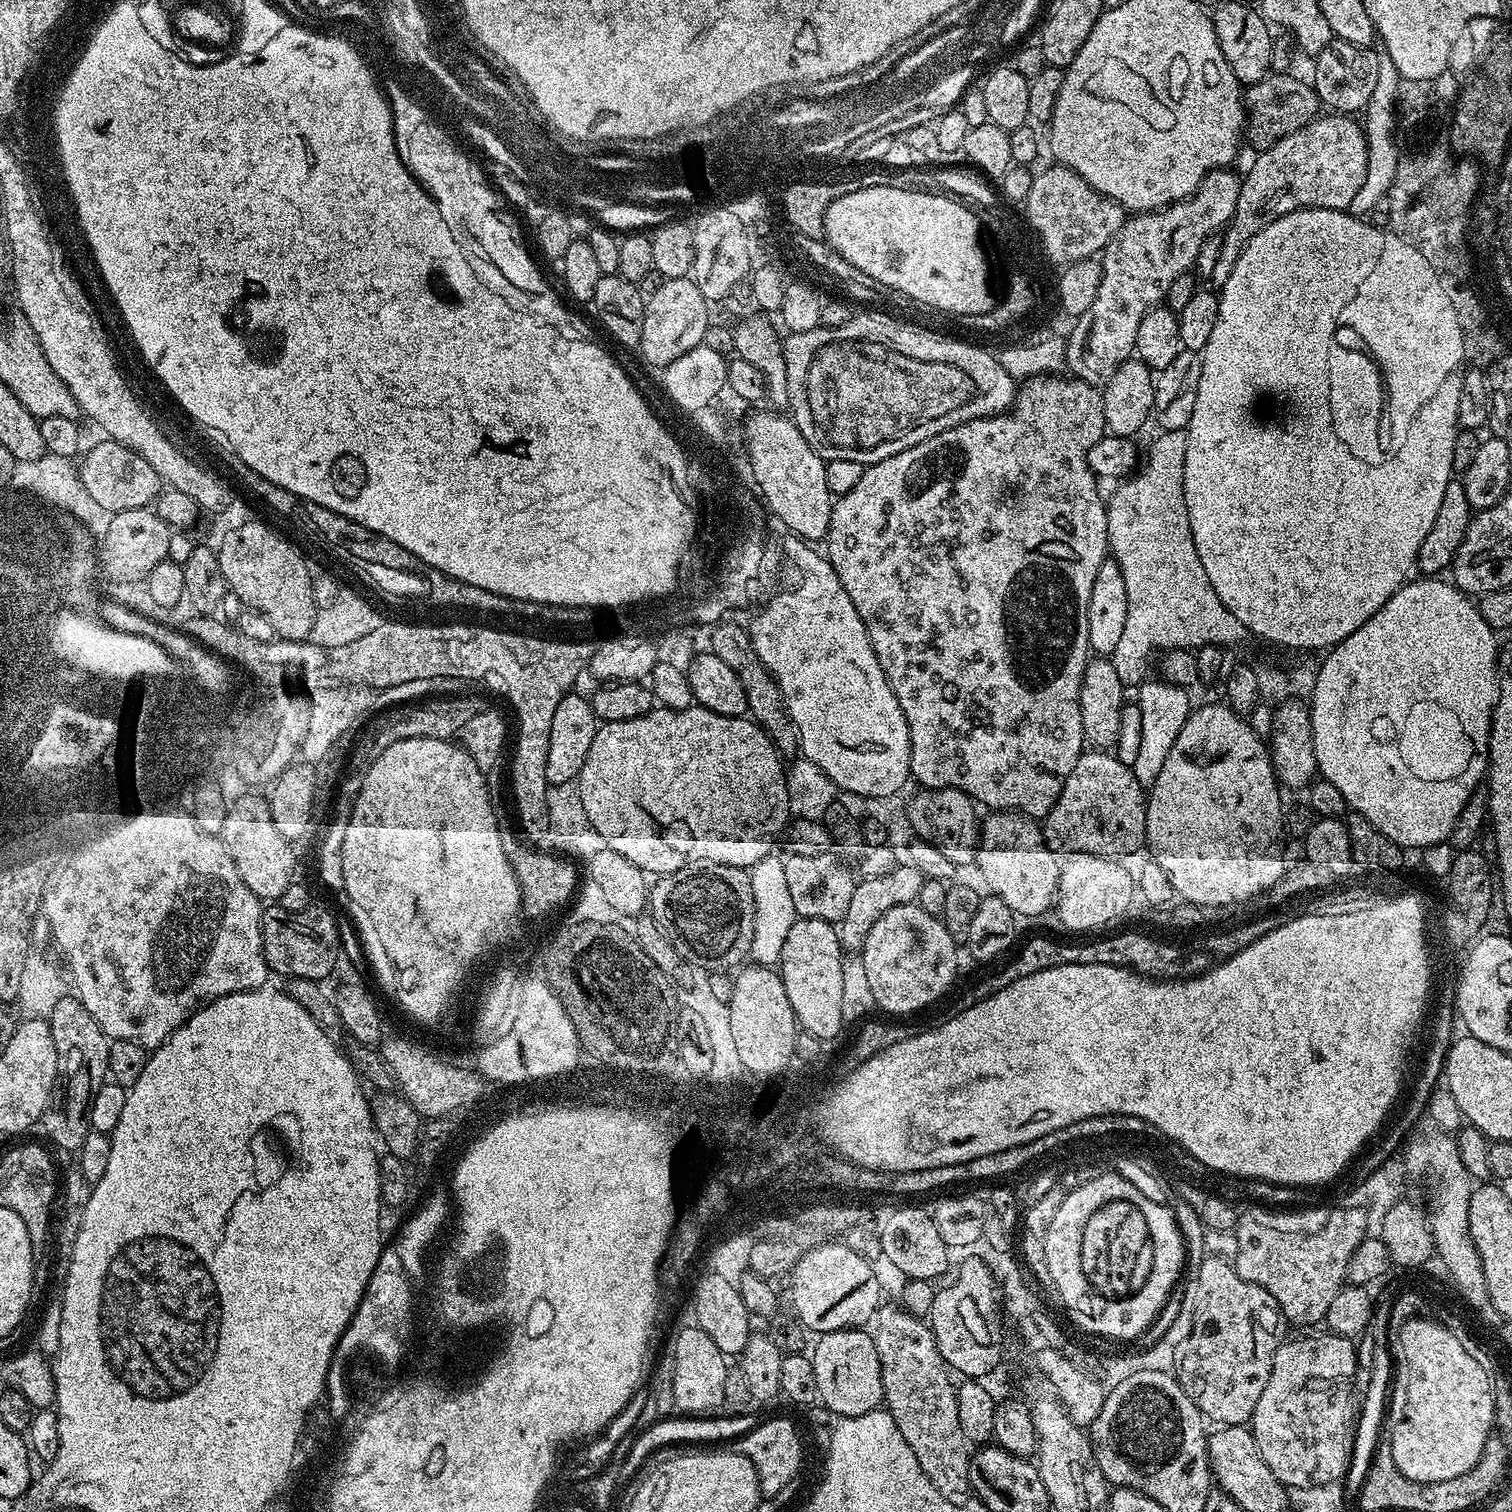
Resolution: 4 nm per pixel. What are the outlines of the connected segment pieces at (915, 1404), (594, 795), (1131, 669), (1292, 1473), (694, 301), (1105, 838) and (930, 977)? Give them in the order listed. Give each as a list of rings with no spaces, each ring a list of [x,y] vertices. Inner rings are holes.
[[[886,1304],[877,1311],[876,1332],[873,1331],[872,1334],[875,1349],[878,1350],[879,1362],[882,1364],[885,1409],[894,1418],[902,1438],[906,1439],[906,1444],[913,1451],[923,1473],[930,1478],[935,1488],[949,1498],[963,1497],[971,1487],[969,1482],[971,1453],[970,1445],[958,1423],[956,1388],[950,1380],[951,1373],[937,1348],[931,1327],[921,1317],[915,1317],[908,1310],[897,1306]]]
[[[663,706],[653,707],[651,711],[645,712],[643,716],[630,718],[624,721],[610,721],[608,723],[601,723],[596,729],[595,742],[590,744],[590,750],[586,754],[586,760],[584,762],[583,769],[585,771],[583,793],[578,797],[580,801],[580,807],[588,811],[588,815],[592,816],[592,820],[595,821],[595,828],[599,829],[602,834],[603,847],[614,850],[618,854],[622,854],[624,860],[634,862],[634,866],[641,868],[646,874],[676,874],[681,870],[687,869],[689,866],[715,866],[717,864],[728,864],[731,868],[742,868],[745,870],[751,869],[753,864],[757,864],[762,858],[766,858],[773,851],[772,839],[779,834],[780,831],[787,829],[790,824],[790,807],[789,807],[789,795],[788,795],[788,781],[786,779],[786,768],[780,765],[782,760],[781,753],[776,751],[776,745],[765,734],[763,728],[751,718],[745,718],[744,716],[727,716],[726,714],[714,714],[714,710],[706,710],[699,706],[693,706],[691,708],[666,708]]]
[[[1185,429],[1176,431],[1161,431],[1158,438],[1148,448],[1148,457],[1143,457],[1142,463],[1135,469],[1134,474],[1127,478],[1121,479],[1115,486],[1116,493],[1106,500],[1108,510],[1108,546],[1110,549],[1111,559],[1118,562],[1122,570],[1122,579],[1126,582],[1126,626],[1122,629],[1122,639],[1118,641],[1118,646],[1114,646],[1111,654],[1111,662],[1114,671],[1118,673],[1118,678],[1122,678],[1125,686],[1139,686],[1144,683],[1148,668],[1148,659],[1152,655],[1169,652],[1171,648],[1187,648],[1189,650],[1200,650],[1203,644],[1240,644],[1244,639],[1249,639],[1250,633],[1226,606],[1222,606],[1222,598],[1214,594],[1214,586],[1210,586],[1210,578],[1206,578],[1206,570],[1202,567],[1202,558],[1198,558],[1198,550],[1194,550],[1194,534],[1190,534],[1190,518],[1186,510],[1184,501],[1184,463],[1186,462],[1186,438],[1188,433]]]
[[[1323,1335],[1287,1341],[1276,1351],[1270,1382],[1250,1421],[1262,1462],[1288,1490],[1329,1482],[1351,1462],[1358,1413],[1357,1405],[1352,1405],[1358,1348],[1347,1336]]]
[[[688,276],[673,280],[661,279],[659,283],[652,293],[650,291],[647,293],[644,302],[638,352],[645,365],[665,366],[688,351],[694,350],[695,347],[703,345],[703,334],[710,323],[708,317],[710,301]]]
[[[1085,750],[1081,752],[1074,770],[1070,770],[1070,778],[1066,778],[1062,794],[1058,794],[1058,802],[1054,802],[1047,816],[1043,817],[1044,843],[1064,854],[1085,852],[1094,856],[1124,858],[1127,852],[1145,843],[1147,809],[1145,789],[1136,781],[1129,765],[1122,763],[1111,751]]]
[[[903,904],[894,906],[870,926],[870,934],[866,934],[866,942],[862,949],[864,956],[864,979],[867,992],[874,1001],[875,1007],[884,1012],[893,1012],[896,1016],[904,1016],[907,1012],[920,1012],[931,1006],[935,1000],[940,1000],[948,992],[948,987],[956,980],[958,965],[956,953],[958,941],[950,938],[944,921],[939,916],[926,914],[920,905]]]

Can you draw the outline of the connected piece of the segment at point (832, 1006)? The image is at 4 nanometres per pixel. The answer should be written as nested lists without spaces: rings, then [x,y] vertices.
[[[798,918],[794,926],[790,926],[790,934],[786,934],[786,943],[782,946],[778,971],[786,986],[786,998],[790,998],[790,1006],[796,1015],[796,1022],[801,1033],[821,1042],[832,1040],[845,1027],[844,1011],[842,1010],[843,992],[846,987],[844,980],[844,962],[840,947],[840,934],[833,925],[824,920],[806,920]]]

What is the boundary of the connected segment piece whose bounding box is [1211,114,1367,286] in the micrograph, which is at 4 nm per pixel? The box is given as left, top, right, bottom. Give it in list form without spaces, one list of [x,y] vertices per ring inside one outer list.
[[[1320,114],[1257,156],[1248,177],[1241,179],[1236,213],[1222,232],[1221,253],[1211,279],[1216,286],[1223,286],[1230,278],[1230,270],[1250,238],[1280,216],[1299,208],[1348,210],[1366,178],[1367,138],[1359,119],[1348,114]]]

